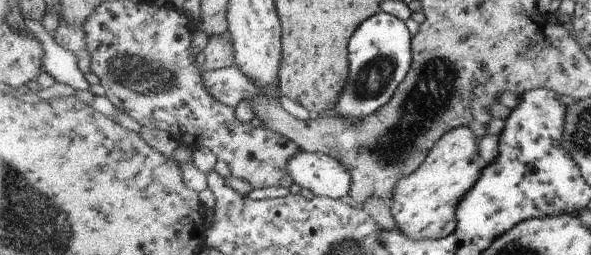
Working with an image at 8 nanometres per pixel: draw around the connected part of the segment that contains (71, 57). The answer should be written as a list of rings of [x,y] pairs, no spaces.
[[[28,18],[19,19],[24,28],[40,38],[45,45],[45,70],[58,82],[74,87],[76,90],[91,91],[93,88],[85,73],[80,67],[78,56],[68,48],[63,48],[51,32],[48,32],[43,24],[37,20]]]

